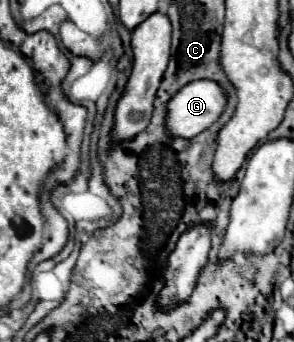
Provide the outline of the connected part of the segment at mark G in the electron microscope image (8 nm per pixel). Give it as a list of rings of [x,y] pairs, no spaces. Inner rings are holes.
[[[195,80],[181,88],[167,108],[169,134],[193,138],[217,122],[225,110],[225,90],[219,84],[213,84],[213,80]]]

